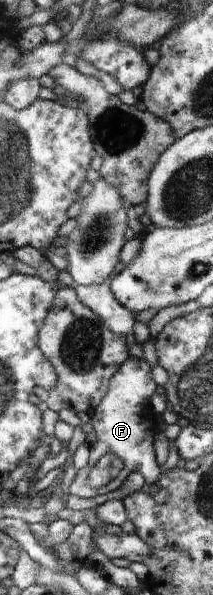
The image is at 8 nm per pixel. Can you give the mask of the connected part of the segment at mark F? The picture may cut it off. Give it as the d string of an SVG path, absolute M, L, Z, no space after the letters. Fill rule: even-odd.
M134 356L124 361L118 371L110 378L106 395L98 407L90 414L96 441L90 446L89 460L85 467L79 469L76 478L69 488L69 493L76 497L90 498L110 491L116 491L122 485L129 473L138 471L144 476L145 483L156 488L156 483L163 474L158 465L153 441L159 430L161 415L154 413L150 405L150 396L156 391L156 384L152 379L151 367L144 359ZM107 453L118 456L123 461L119 475L100 489L91 488L86 484L90 469Z

